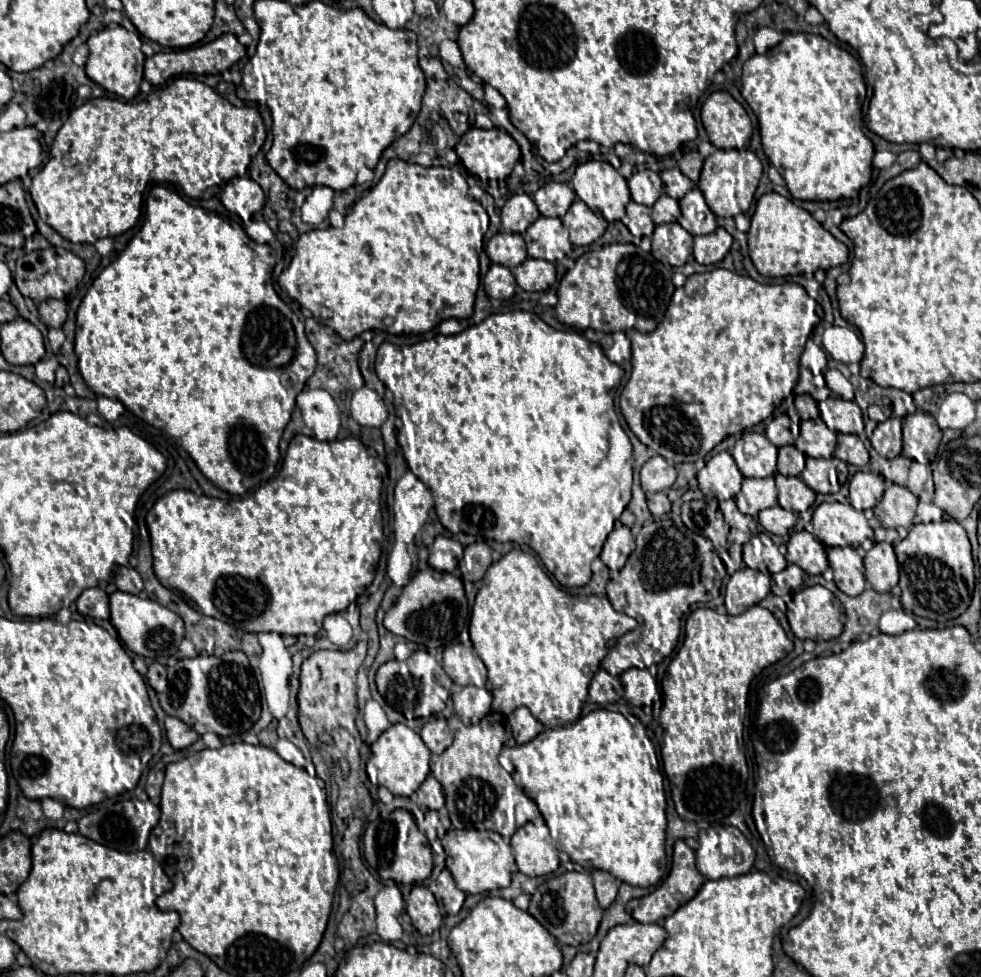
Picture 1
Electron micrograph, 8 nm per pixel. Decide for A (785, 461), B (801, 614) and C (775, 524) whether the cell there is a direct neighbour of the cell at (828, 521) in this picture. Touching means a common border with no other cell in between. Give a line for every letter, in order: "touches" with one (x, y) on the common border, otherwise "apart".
A: apart
B: apart
C: apart

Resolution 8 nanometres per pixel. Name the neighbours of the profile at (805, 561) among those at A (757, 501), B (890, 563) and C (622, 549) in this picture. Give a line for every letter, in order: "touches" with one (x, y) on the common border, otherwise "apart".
A: apart
B: apart
C: apart

